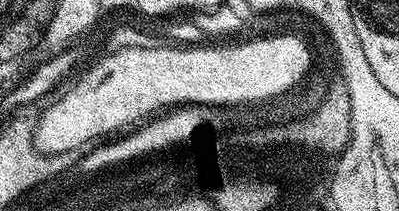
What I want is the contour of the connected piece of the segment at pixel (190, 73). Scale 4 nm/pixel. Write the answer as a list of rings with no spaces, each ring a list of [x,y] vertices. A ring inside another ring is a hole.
[[[296,33],[268,34],[264,38],[249,38],[249,43],[236,43],[233,47],[173,45],[164,48],[126,48],[105,54],[105,59],[98,60],[61,99],[54,100],[48,108],[40,111],[40,120],[36,123],[36,148],[43,155],[61,155],[67,151],[76,153],[79,147],[87,148],[93,141],[111,136],[116,133],[111,131],[127,123],[139,124],[177,105],[235,105],[273,99],[284,91],[293,90],[308,75],[312,55],[299,37]]]

